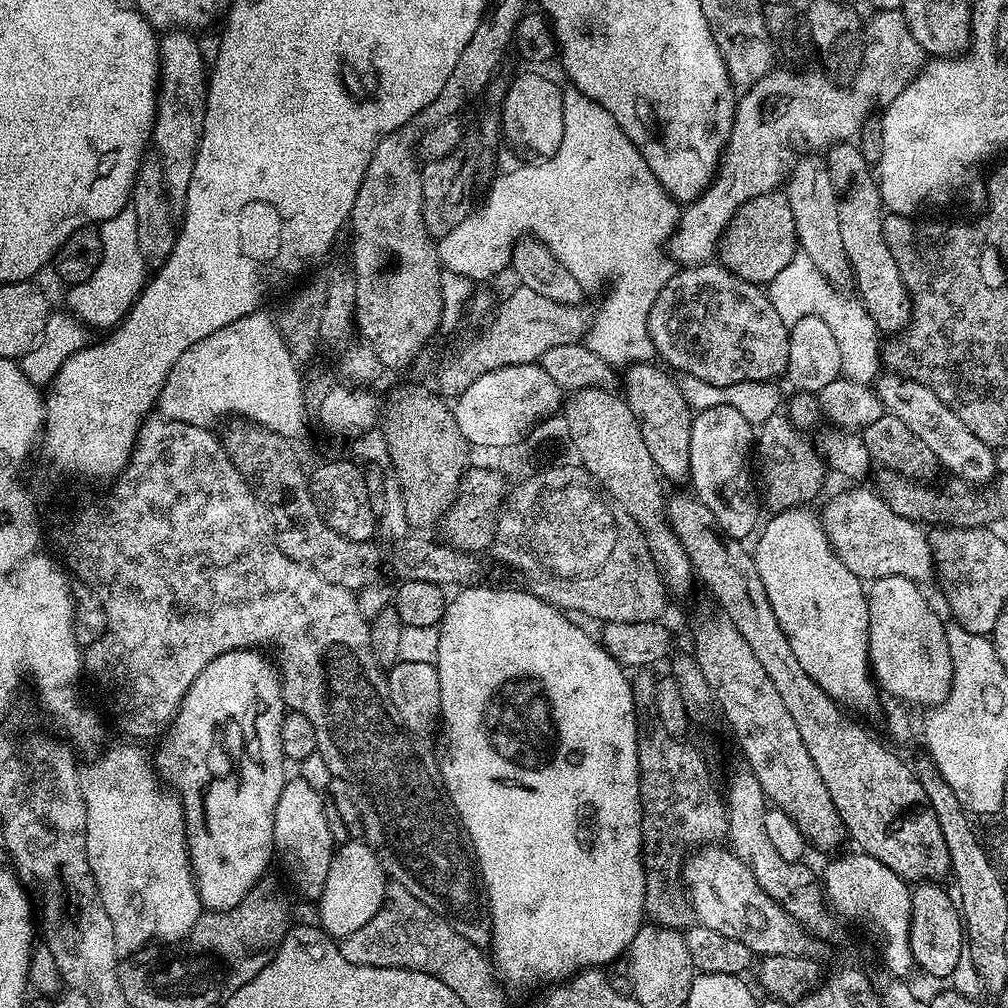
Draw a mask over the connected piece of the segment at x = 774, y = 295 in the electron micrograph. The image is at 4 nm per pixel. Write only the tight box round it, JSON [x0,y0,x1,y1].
[766,254,874,385]

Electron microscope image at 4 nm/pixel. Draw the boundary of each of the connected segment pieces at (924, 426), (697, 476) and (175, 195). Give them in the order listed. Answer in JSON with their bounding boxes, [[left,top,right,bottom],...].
[[874,370,997,486],[688,406,762,542],[152,30,209,209]]

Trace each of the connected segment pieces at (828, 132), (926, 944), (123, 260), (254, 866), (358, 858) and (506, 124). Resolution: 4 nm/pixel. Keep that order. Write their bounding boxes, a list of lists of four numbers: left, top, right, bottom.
[[666,9,926,266],[910,882,966,977],[67,210,146,329],[154,648,286,912],[318,839,389,938],[500,70,562,158]]

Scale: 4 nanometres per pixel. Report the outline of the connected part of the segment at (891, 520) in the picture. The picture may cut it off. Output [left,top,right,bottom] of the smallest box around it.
[822,486,935,584]

